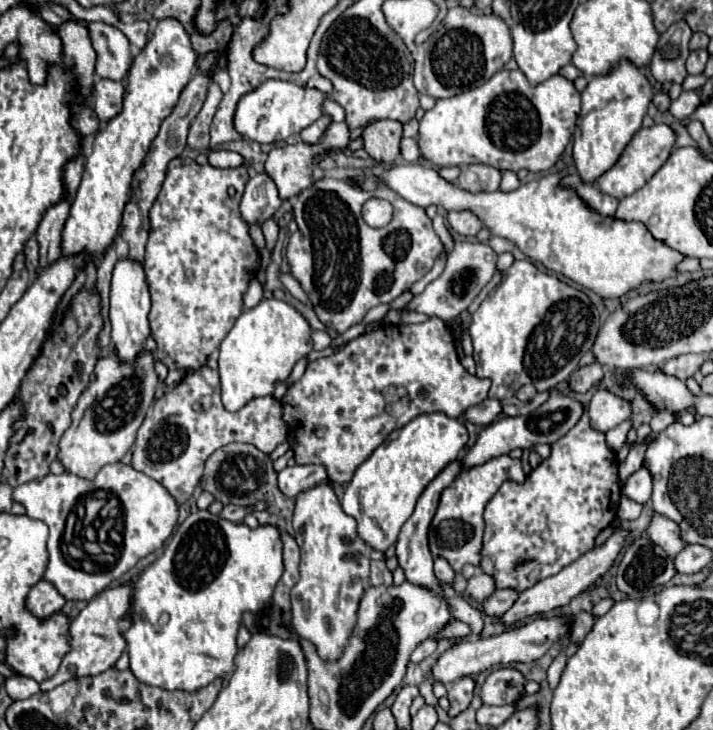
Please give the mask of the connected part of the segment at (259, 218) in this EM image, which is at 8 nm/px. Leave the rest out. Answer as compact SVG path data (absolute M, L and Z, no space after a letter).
M263 171L255 173L245 187L245 195L241 199L241 215L243 219L251 223L263 223L265 219L273 217L273 213L281 207L279 191L273 183L273 179Z

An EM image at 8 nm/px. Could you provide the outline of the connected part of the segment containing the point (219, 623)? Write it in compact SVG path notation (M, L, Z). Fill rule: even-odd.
M209 511L191 513L171 535L163 555L157 557L133 585L133 625L125 631L133 675L141 683L169 691L199 691L213 679L231 675L235 671L235 639L243 613L261 615L271 605L275 585L283 571L283 541L279 527L259 525L251 529L245 523L233 523ZM163 615L167 615L167 621L159 621Z

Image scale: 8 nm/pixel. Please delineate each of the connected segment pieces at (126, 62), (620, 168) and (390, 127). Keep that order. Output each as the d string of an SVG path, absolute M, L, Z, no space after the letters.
M85 21L79 23L91 29L91 41L97 51L97 65L95 65L97 77L123 81L133 61L131 43L127 41L127 37L107 23L85 23Z
M655 123L653 127L639 129L635 133L635 137L631 139L631 143L625 147L617 165L599 177L597 183L601 185L601 191L615 197L615 199L623 199L623 197L635 193L663 167L663 163L669 159L669 155L673 151L673 147L675 147L675 131L669 125Z
M393 119L375 121L363 131L365 151L373 159L391 165L401 155L401 137L403 137L403 125L399 121Z

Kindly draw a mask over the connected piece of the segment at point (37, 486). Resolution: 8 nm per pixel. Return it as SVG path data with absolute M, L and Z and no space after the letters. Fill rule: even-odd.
M125 463L105 465L95 481L81 479L73 473L47 475L43 481L17 487L13 499L27 509L31 519L43 521L49 527L49 565L45 579L51 581L67 601L89 601L109 585L117 583L133 565L139 563L139 559L147 557L169 539L179 517L179 505L171 493L159 481ZM89 499L103 499L103 507L97 515L101 521L99 547L103 553L111 555L111 563L91 561L89 553L73 543L73 529L85 519L85 503Z

